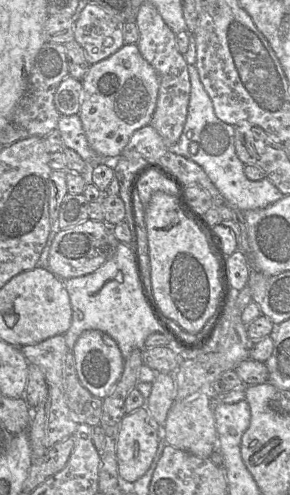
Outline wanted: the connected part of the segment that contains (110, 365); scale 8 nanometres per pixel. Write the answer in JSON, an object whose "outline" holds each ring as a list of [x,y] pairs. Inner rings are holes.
{"outline":[[[87,330],[77,339],[73,354],[81,384],[97,398],[108,397],[125,364],[116,341],[100,330]]]}

